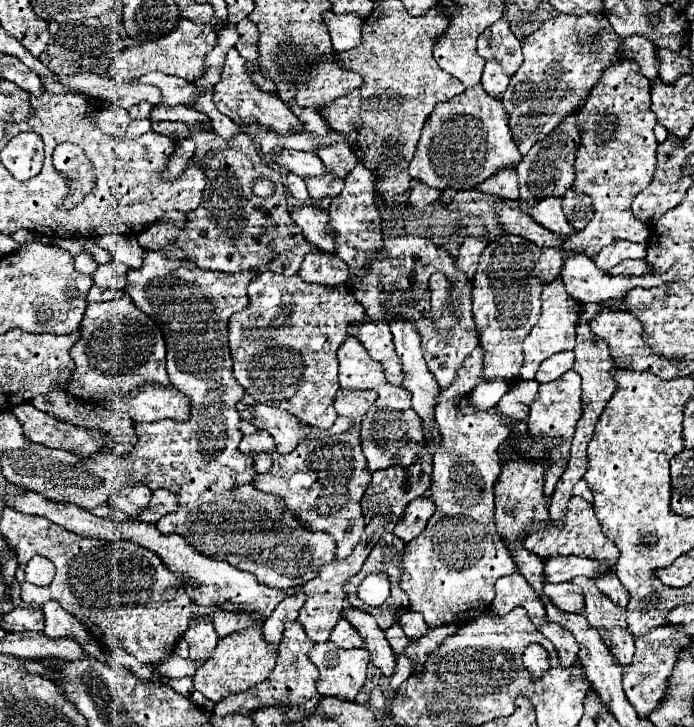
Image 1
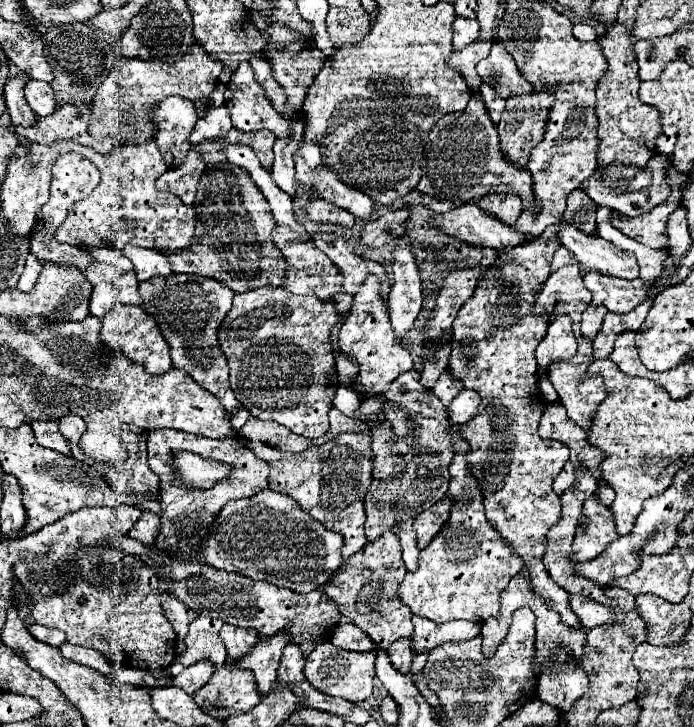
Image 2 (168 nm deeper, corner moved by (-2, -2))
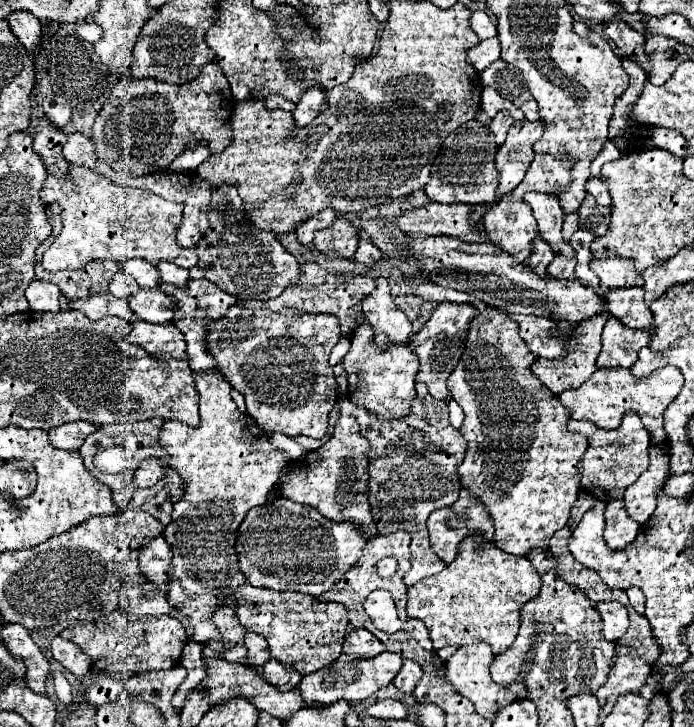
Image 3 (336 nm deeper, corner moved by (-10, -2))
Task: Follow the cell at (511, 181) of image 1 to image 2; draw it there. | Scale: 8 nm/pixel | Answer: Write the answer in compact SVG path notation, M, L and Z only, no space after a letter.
M482 196L482 200L478 200L478 206L508 226L514 226L522 212L522 200L516 196Z

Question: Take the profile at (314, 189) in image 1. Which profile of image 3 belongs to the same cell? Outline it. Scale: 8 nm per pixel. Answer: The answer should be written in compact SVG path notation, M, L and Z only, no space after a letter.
M336 216L330 228L316 232L314 242L316 248L326 256L352 258L358 246L358 228L354 228L346 216Z

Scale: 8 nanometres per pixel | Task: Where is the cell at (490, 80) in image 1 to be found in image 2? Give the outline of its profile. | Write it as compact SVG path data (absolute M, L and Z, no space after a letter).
M482 84L480 94L482 94L482 98L484 98L484 104L486 104L486 110L488 110L488 114L490 114L490 120L498 126L500 114L502 114L502 110L504 110L504 100L502 100L498 94L494 94L494 90L492 90L490 86L486 86L486 84Z

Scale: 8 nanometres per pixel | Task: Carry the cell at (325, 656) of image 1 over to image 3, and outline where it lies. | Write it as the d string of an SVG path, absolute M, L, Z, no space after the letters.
M382 652L374 658L366 658L366 660L354 660L352 656L338 656L338 660L334 660L334 664L330 664L330 668L322 668L320 672L312 672L306 674L300 682L300 690L302 690L302 698L306 702L320 702L320 704L332 704L334 700L366 700L368 696L376 694L380 688L388 686L396 672L402 666L402 656L392 654L392 652Z

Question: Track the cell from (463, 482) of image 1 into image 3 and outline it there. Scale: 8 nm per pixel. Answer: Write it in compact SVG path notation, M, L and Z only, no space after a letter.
M476 532L464 538L458 556L454 558L454 562L446 564L446 568L440 574L424 578L408 588L406 610L410 618L418 618L426 624L426 628L430 630L434 650L448 644L464 646L472 642L486 642L490 644L494 654L500 654L510 648L510 644L518 634L522 604L532 600L538 592L540 592L540 576L526 556L506 554L488 540L484 540L482 532Z

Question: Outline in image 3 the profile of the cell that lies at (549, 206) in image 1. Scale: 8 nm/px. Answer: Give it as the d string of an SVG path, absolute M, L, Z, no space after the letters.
M622 256L610 258L592 258L590 268L600 278L602 290L612 288L630 288L630 286L644 286L642 274L634 268L634 260L626 260Z

